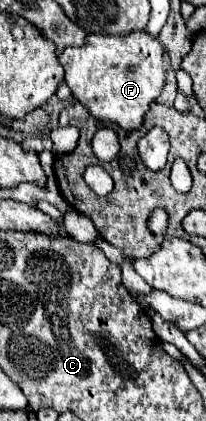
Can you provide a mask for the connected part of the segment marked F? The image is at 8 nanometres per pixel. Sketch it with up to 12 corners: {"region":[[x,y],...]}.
{"region":[[147,30],[87,34],[59,52],[99,120],[143,124],[165,48]]}

